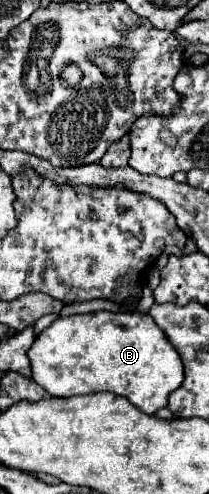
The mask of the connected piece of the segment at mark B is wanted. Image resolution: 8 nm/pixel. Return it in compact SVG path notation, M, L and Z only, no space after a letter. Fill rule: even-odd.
M95 311L85 315L71 315L55 319L33 343L29 349L33 379L53 397L73 397L97 391L111 391L115 395L127 397L133 405L137 405L147 415L155 415L159 409L167 407L169 393L181 387L183 361L167 335L157 327L151 315L147 313L111 313L111 311Z

